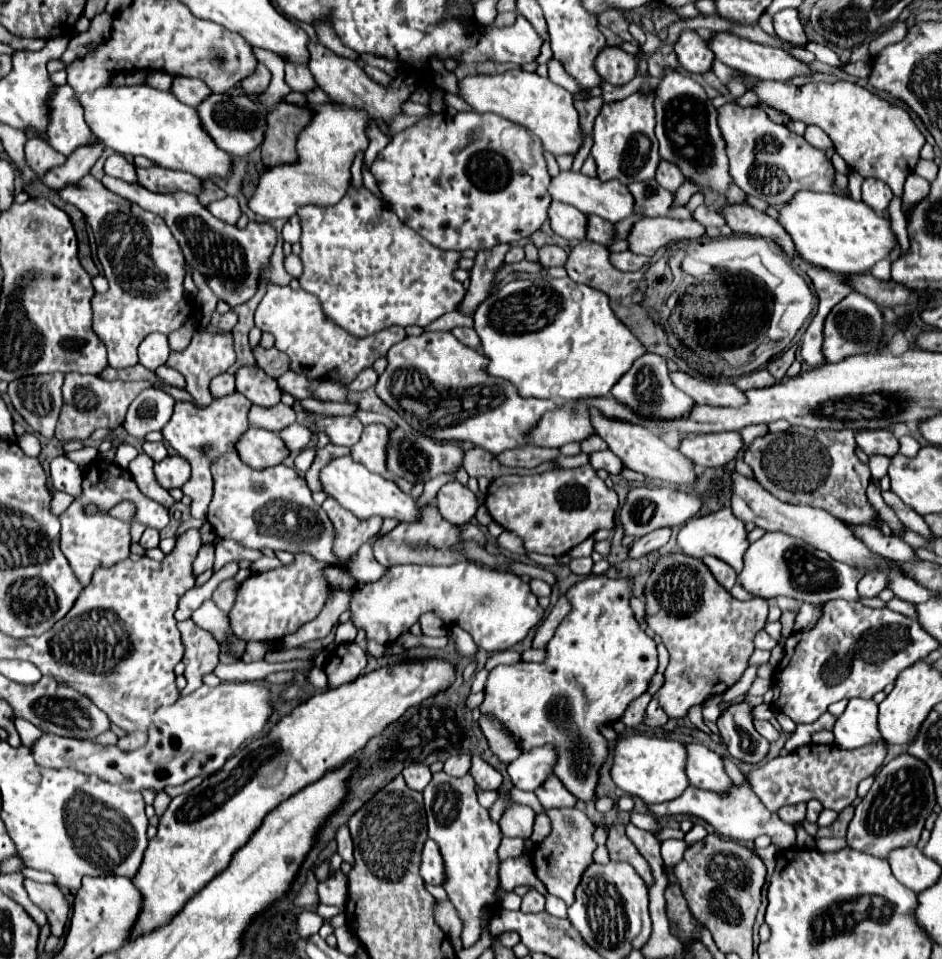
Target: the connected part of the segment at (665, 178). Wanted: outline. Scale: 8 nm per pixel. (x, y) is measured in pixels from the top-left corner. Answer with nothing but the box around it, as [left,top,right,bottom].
[657,160,685,194]

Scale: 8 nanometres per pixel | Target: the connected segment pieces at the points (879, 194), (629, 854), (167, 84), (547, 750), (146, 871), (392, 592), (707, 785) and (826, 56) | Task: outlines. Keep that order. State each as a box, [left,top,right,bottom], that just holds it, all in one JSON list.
[[863,178,893,212],[607,826,653,886],[147,72,173,90],[507,744,557,790],[129,660,453,940],[349,562,545,652],[685,744,731,792],[807,41,843,66]]

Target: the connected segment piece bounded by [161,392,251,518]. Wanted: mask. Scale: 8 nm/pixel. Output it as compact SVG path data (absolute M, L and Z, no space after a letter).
M233 392L233 394L227 394L225 398L217 398L207 408L197 408L193 402L175 402L173 416L161 432L163 432L165 442L169 442L183 458L187 458L193 468L189 482L181 488L183 494L193 500L191 502L193 518L205 518L207 506L213 494L211 464L221 454L235 452L235 442L249 428L249 422L247 422L249 410L251 410L251 402L241 392Z

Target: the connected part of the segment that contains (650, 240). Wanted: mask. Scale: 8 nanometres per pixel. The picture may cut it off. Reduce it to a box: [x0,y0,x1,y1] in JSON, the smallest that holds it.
[629,218,705,256]

